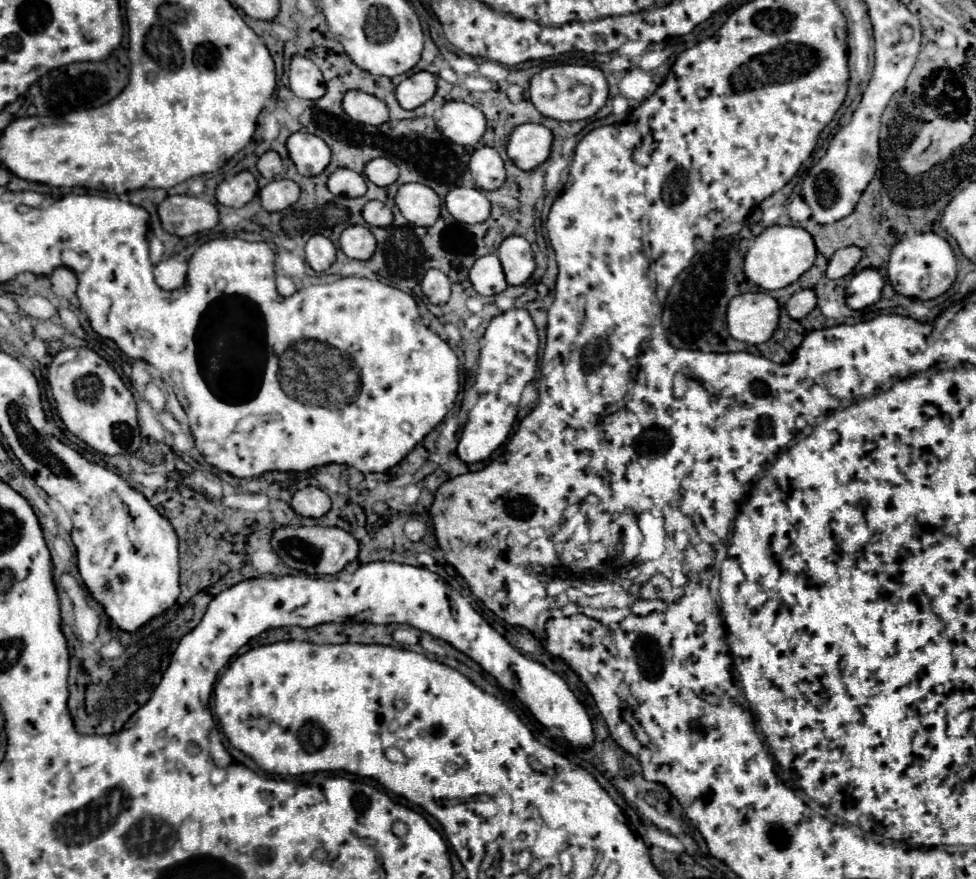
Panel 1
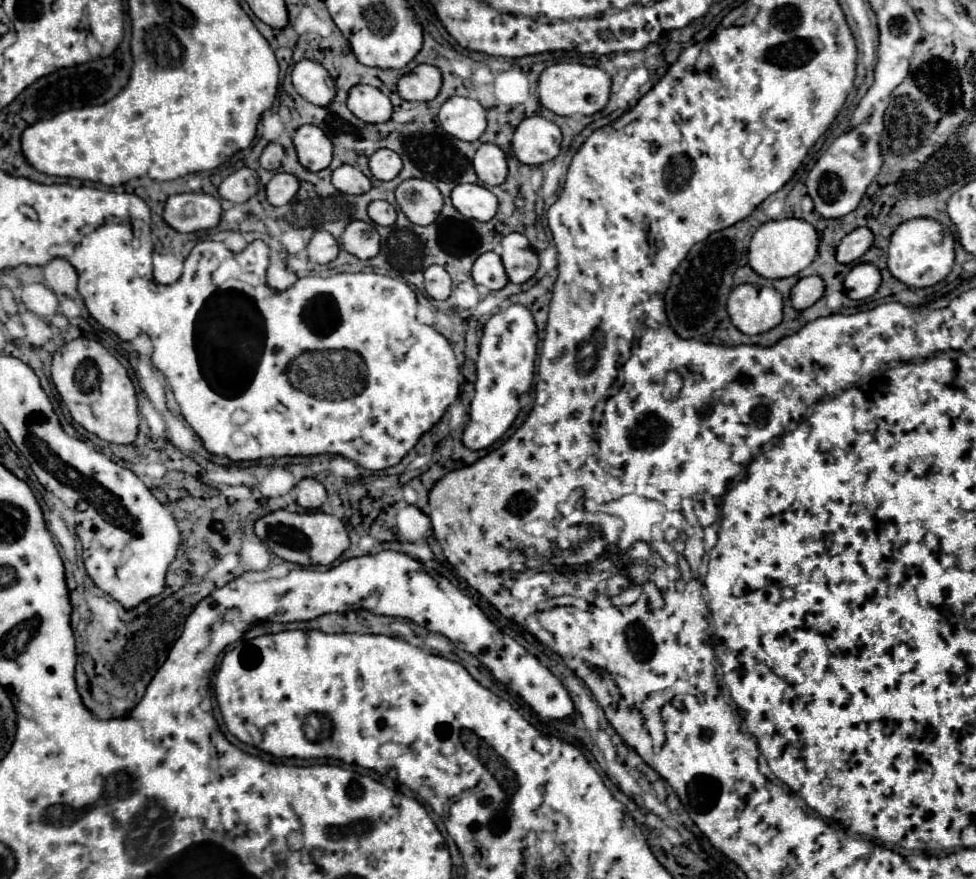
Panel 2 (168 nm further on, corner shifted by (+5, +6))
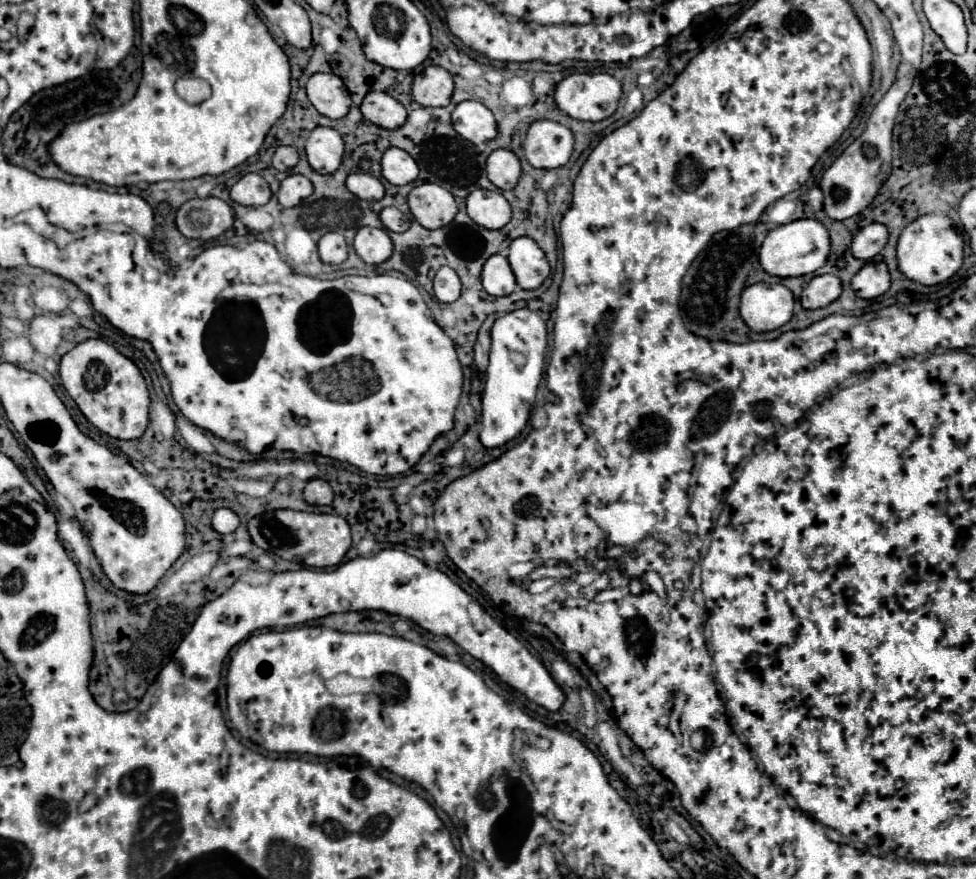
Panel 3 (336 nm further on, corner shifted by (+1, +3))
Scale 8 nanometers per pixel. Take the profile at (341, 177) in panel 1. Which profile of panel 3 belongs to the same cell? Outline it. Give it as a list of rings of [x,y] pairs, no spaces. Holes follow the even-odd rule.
[[[351,173],[347,177],[347,189],[365,201],[379,201],[385,195],[385,187],[369,173]]]

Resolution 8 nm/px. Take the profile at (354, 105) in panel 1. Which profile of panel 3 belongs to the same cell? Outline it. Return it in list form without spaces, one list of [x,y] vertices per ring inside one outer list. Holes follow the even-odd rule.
[[[381,91],[367,93],[367,97],[361,103],[361,113],[373,125],[379,125],[383,129],[399,129],[407,119],[405,107],[399,101],[395,101],[389,93]]]

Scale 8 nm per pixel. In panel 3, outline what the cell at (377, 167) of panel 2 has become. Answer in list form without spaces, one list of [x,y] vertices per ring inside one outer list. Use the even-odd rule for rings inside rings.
[[[391,147],[387,149],[387,153],[383,153],[381,171],[383,177],[393,185],[407,185],[419,177],[419,167],[415,159],[399,147]]]

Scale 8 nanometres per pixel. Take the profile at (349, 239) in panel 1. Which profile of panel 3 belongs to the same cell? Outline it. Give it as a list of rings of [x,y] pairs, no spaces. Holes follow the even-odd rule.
[[[361,227],[355,235],[353,247],[357,255],[369,265],[383,263],[393,253],[389,233],[385,229],[373,229],[373,227]]]

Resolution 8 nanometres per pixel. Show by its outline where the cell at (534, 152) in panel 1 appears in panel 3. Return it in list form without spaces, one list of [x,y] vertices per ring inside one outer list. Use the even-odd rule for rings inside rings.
[[[549,119],[535,121],[525,137],[525,157],[537,169],[563,167],[573,153],[573,133]]]

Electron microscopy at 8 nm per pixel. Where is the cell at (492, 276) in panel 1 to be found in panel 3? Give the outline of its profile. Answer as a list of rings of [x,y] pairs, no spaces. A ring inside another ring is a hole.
[[[495,255],[495,257],[487,259],[487,263],[483,265],[481,281],[483,281],[483,289],[493,297],[511,295],[513,289],[517,287],[515,275],[513,275],[505,255]]]

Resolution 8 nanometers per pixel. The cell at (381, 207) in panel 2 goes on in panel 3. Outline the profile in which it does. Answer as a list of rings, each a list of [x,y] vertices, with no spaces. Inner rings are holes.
[[[385,207],[381,211],[381,221],[383,225],[389,229],[389,231],[397,231],[397,233],[403,233],[409,229],[409,219],[395,207]]]

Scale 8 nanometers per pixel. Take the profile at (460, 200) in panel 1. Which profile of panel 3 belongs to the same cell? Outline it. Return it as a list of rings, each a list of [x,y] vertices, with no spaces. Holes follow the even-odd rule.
[[[475,189],[467,197],[467,215],[485,229],[501,229],[511,221],[511,205],[499,191]]]

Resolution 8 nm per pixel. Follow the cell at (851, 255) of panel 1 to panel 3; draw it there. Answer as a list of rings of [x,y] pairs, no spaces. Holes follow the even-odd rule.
[[[871,223],[857,233],[857,237],[853,239],[851,251],[857,259],[871,261],[875,255],[879,255],[883,251],[883,247],[887,245],[887,239],[889,239],[887,227],[879,225],[879,223]]]

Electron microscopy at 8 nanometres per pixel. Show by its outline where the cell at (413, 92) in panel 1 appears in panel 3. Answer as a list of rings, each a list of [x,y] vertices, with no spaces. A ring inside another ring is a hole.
[[[425,67],[413,81],[413,99],[423,107],[445,107],[453,95],[453,79],[443,67]]]

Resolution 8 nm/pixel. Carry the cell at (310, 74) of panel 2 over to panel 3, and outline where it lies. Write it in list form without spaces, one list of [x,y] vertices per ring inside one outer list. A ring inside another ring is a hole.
[[[315,73],[307,81],[307,95],[313,107],[329,119],[339,119],[349,113],[351,97],[341,77],[333,73]]]

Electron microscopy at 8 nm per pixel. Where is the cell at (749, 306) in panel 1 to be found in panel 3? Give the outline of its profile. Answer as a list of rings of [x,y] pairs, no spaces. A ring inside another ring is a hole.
[[[755,283],[741,295],[739,313],[753,331],[773,331],[785,325],[795,307],[793,293],[781,283]]]

